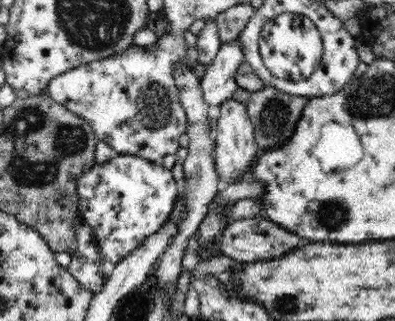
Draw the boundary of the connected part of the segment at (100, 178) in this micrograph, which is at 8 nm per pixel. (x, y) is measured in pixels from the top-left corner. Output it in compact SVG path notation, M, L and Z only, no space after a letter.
M120 154L106 163L94 163L78 177L76 190L80 220L92 228L103 259L115 266L160 230L179 195L172 170L137 155Z

